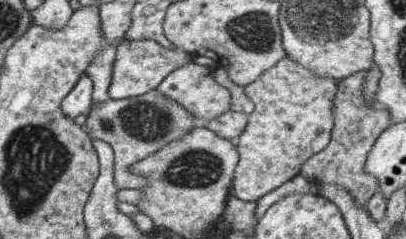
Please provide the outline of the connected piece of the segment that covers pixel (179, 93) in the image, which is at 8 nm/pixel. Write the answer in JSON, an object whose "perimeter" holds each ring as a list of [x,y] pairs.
{"perimeter":[[[194,61],[187,65],[182,65],[179,69],[173,70],[157,87],[163,95],[175,100],[183,109],[193,114],[201,124],[206,124],[211,120],[230,111],[231,96],[230,91],[219,85],[214,78],[214,68],[195,64]]]}

